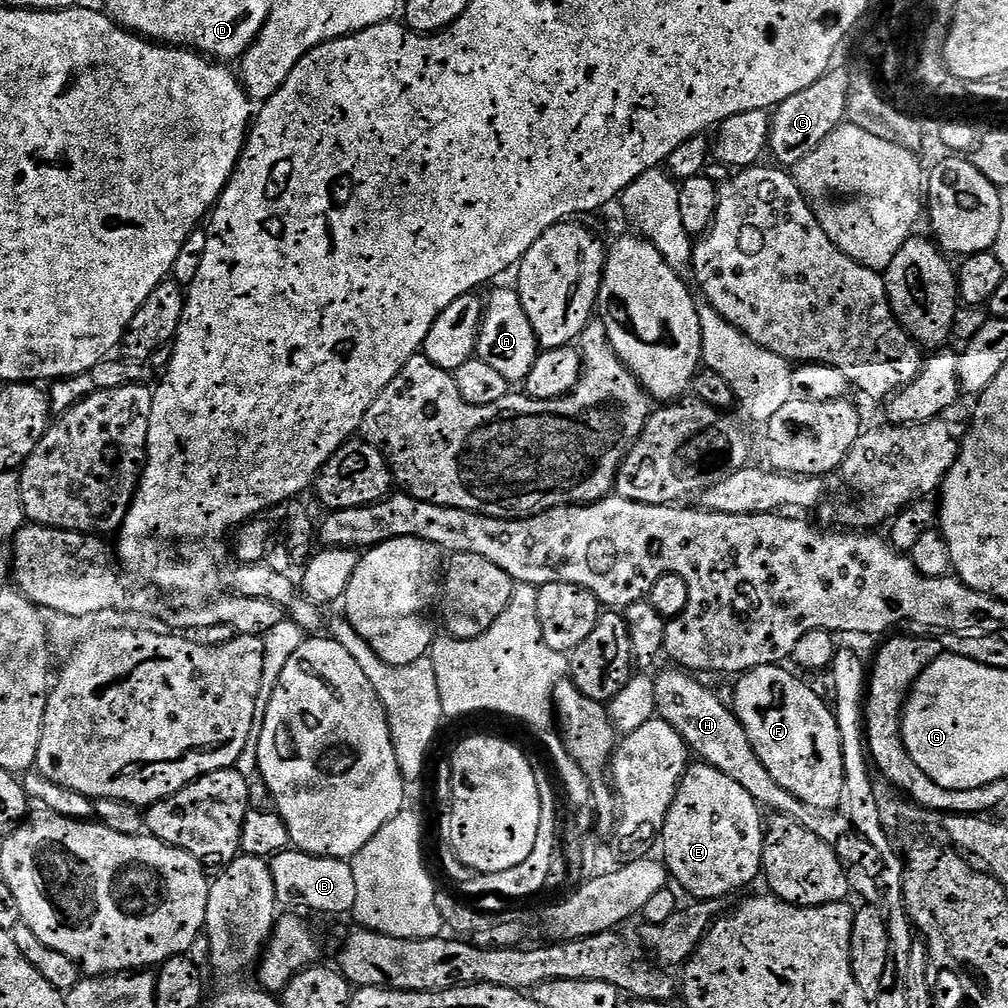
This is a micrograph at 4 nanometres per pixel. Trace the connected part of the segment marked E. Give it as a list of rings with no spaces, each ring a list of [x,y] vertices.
[[[696,762],[689,767],[684,776],[680,780],[680,788],[676,791],[674,802],[668,811],[668,817],[662,829],[662,840],[664,836],[664,856],[662,855],[662,863],[668,870],[668,875],[673,881],[676,880],[692,895],[697,901],[701,900],[718,900],[727,897],[727,892],[736,892],[739,888],[744,888],[747,884],[752,884],[762,872],[764,863],[764,834],[766,824],[760,821],[760,812],[762,813],[761,805],[756,803],[754,798],[750,798],[750,794],[746,794],[746,790],[742,790],[742,786],[738,786],[738,782],[734,782],[734,778],[726,778],[726,774],[722,774],[716,768],[711,768],[709,764]]]

